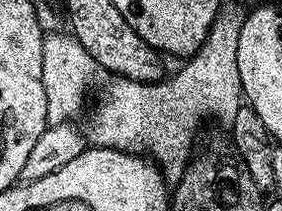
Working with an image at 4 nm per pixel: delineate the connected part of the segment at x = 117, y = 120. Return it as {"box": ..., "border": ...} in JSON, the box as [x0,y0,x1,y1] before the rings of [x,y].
{"box":[41,27,244,184],"border":[[[211,27],[207,39],[198,51],[186,60],[187,63],[175,76],[164,77],[158,83],[138,83],[129,81],[120,75],[106,71],[70,33],[55,31],[44,34],[41,49],[41,77],[45,85],[45,105],[48,124],[71,123],[83,115],[87,107],[87,98],[91,95],[91,108],[87,111],[87,131],[85,139],[96,147],[108,147],[114,151],[126,151],[136,157],[147,156],[153,160],[164,180],[168,184],[178,183],[183,170],[193,158],[191,146],[195,143],[195,134],[206,119],[216,119],[219,123],[230,125],[244,102],[241,73],[237,73],[237,41],[241,31],[235,27]]]}

